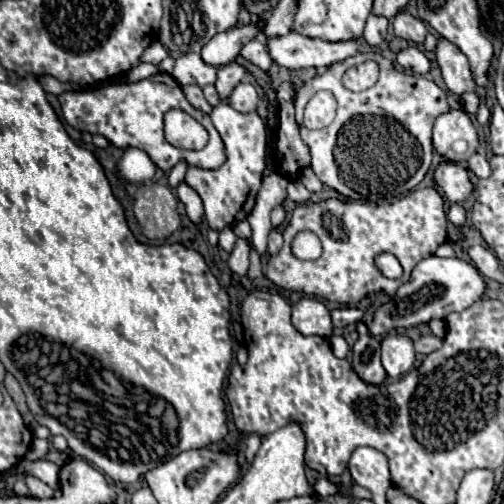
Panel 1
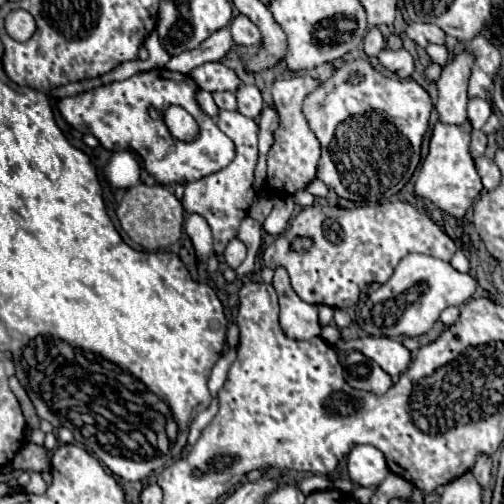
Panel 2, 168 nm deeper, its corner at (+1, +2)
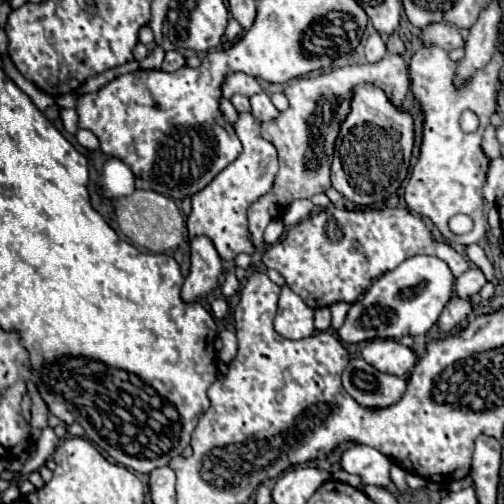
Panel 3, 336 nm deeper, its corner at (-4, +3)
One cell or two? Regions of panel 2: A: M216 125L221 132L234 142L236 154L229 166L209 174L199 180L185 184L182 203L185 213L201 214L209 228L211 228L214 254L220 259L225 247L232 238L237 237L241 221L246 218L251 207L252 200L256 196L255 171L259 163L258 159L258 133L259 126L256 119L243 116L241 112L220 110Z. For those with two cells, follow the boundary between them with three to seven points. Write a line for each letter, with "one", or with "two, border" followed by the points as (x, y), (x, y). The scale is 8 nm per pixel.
A: one

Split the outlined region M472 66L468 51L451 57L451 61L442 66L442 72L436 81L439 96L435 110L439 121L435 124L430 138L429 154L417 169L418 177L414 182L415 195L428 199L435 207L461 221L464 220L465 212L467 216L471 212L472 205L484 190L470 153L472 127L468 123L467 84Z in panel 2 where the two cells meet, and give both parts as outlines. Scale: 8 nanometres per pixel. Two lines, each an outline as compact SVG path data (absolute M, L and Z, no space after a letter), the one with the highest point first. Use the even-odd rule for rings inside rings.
M468 51L451 57L451 61L442 66L436 81L439 96L435 110L439 122L454 126L468 123L467 84L472 66Z
M437 121L429 142L429 154L417 169L418 177L414 182L415 195L428 199L435 207L461 221L484 190L470 153L471 129L470 123L454 126Z

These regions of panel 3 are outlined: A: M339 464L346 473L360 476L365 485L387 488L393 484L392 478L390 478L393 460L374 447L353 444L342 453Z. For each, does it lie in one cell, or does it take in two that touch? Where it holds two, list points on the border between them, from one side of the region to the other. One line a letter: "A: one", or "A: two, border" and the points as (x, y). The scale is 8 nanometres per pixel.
A: one

